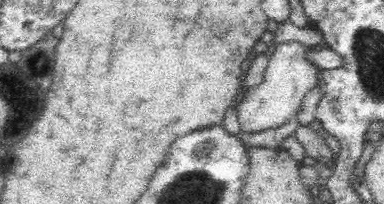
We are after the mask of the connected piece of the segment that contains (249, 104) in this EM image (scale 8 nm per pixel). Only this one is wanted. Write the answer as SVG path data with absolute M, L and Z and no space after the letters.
M298 41L274 45L274 53L268 61L264 80L253 86L238 105L238 122L242 133L254 133L265 129L275 129L294 119L302 97L318 85L320 69L308 60L312 48Z

